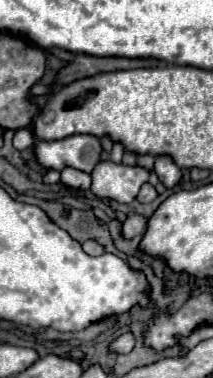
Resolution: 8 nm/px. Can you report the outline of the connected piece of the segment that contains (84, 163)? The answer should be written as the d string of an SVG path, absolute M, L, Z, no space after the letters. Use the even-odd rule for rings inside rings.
M73 134L63 140L43 142L35 140L35 154L41 166L63 170L65 166L91 174L101 162L101 142L93 134Z

